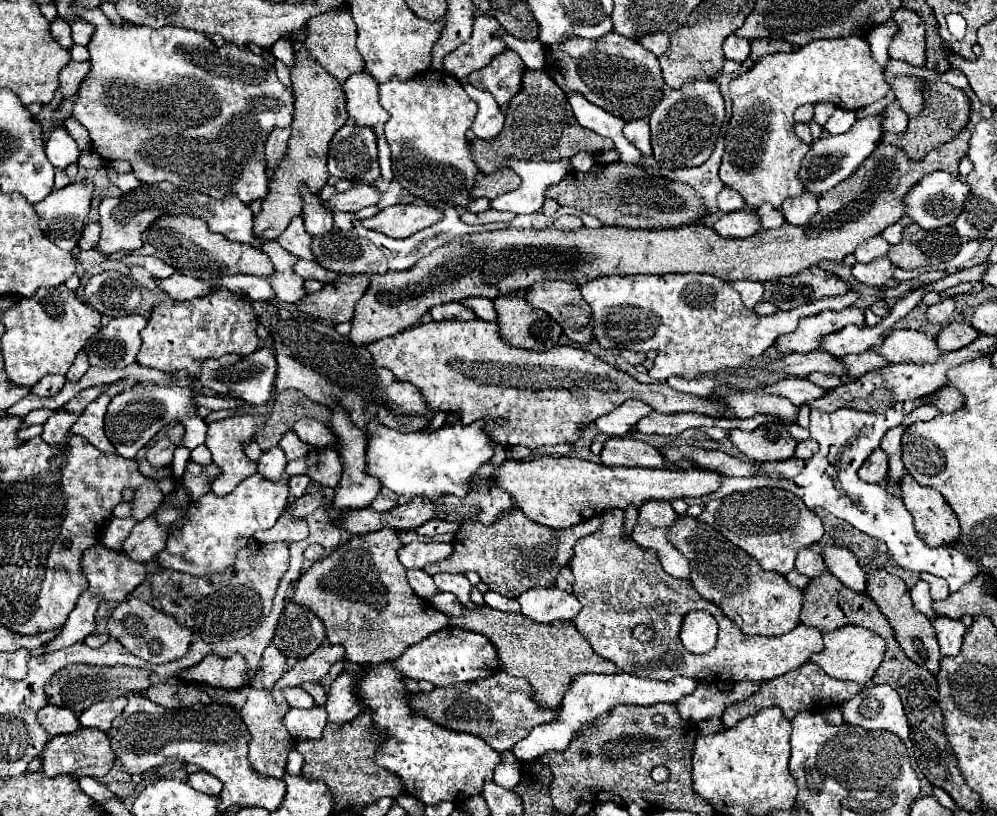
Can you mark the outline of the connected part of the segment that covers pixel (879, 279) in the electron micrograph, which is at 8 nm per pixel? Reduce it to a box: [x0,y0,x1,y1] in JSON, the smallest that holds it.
[851,256,893,288]

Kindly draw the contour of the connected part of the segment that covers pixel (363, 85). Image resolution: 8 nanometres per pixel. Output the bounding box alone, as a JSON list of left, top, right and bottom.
[343,72,389,126]

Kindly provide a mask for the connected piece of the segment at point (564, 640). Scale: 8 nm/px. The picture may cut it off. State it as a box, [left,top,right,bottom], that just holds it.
[449,604,619,710]

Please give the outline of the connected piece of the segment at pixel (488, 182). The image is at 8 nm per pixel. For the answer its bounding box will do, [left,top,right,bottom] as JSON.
[471,168,521,198]

